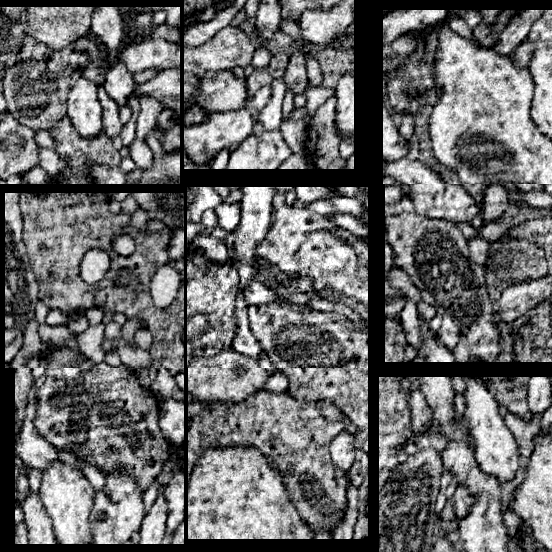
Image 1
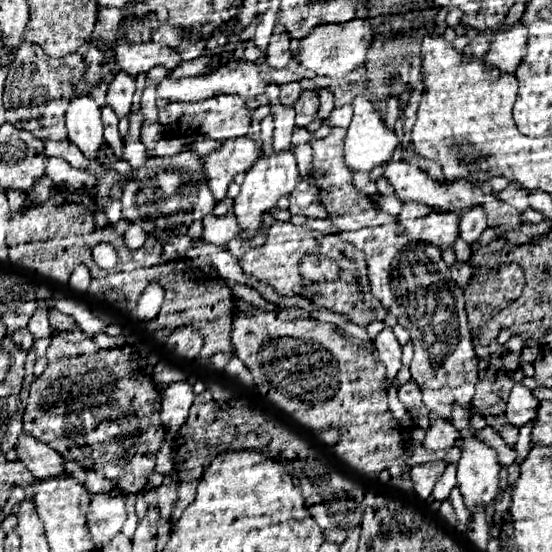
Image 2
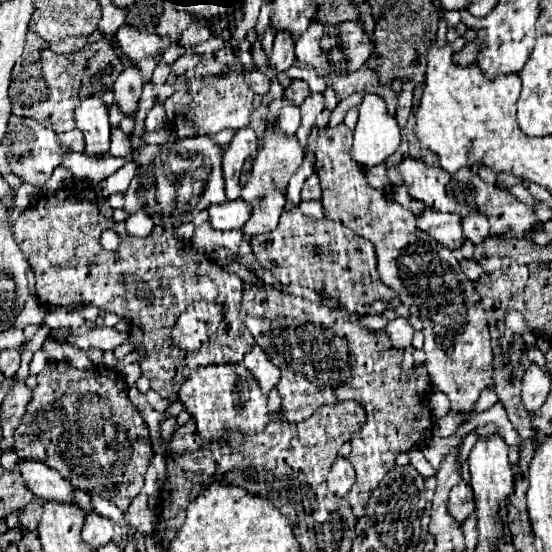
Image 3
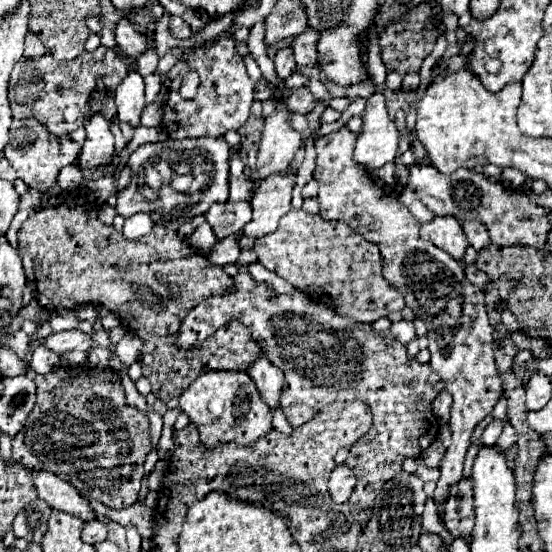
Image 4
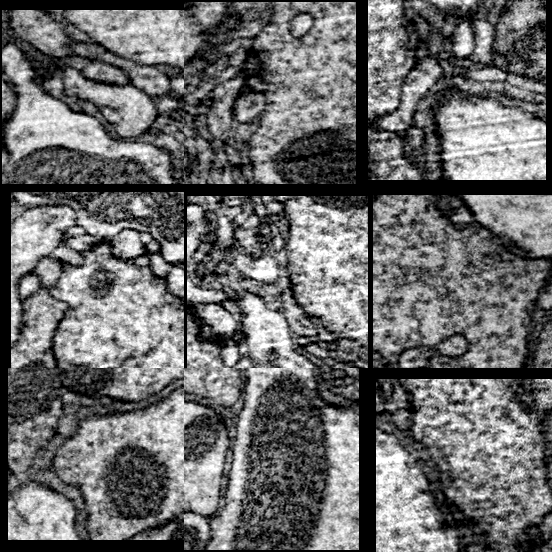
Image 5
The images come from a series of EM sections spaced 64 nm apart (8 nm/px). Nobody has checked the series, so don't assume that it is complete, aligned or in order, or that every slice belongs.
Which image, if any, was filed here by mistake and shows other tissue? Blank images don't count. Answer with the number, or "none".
5

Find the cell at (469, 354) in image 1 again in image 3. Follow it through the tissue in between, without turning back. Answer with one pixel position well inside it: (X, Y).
(457, 345)

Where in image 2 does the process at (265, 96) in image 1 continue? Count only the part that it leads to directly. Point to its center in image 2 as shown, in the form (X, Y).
(268, 124)

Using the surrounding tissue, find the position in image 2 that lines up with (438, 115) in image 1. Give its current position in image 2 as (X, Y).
(420, 111)

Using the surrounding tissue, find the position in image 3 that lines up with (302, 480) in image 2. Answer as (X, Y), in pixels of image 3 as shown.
(289, 504)

